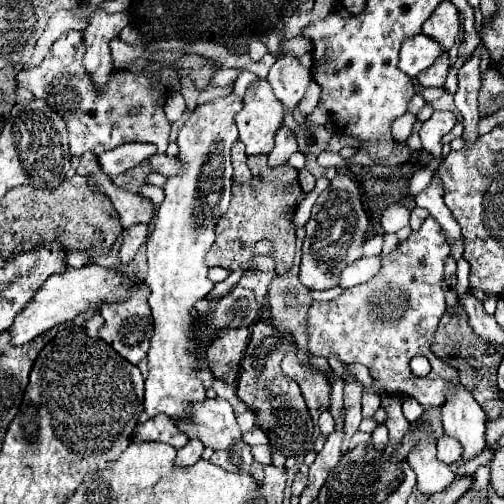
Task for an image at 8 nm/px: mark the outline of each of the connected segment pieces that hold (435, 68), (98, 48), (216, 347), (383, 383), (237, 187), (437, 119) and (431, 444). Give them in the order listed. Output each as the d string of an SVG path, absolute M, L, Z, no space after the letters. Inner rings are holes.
M443 52L443 56L431 68L427 68L425 72L421 72L417 76L417 80L419 80L419 84L423 88L431 88L431 86L443 88L445 78L447 78L447 72L449 72L449 54Z
M97 10L89 18L89 26L83 30L83 42L87 44L87 54L83 56L83 64L91 76L91 82L99 90L107 86L109 72L111 72L109 40L117 36L127 24L129 18L125 12L109 14L105 10Z
M223 328L223 332L217 332L215 340L207 348L207 360L213 366L215 378L225 382L237 380L247 340L247 328Z
M429 216L423 222L423 226L409 236L409 240L399 242L399 246L393 252L383 256L383 268L373 280L359 284L355 288L349 288L339 298L333 298L329 302L313 302L313 306L309 308L309 314L307 314L309 352L313 356L323 356L323 358L337 354L343 364L359 362L369 368L369 372L375 380L375 388L381 388L389 394L401 392L401 394L413 396L423 408L441 406L445 402L445 384L459 382L457 370L451 368L449 364L441 362L439 358L435 358L435 354L429 348L433 332L445 312L445 294L441 290L441 284L445 278L443 276L445 260L449 256L451 256L451 246L447 242L447 236L441 230L441 226L437 224L437 220ZM413 356L425 356L431 362L431 372L425 378L417 378L411 372L409 360Z
M265 154L249 156L249 160L257 160L257 164L253 166L255 168L253 176L257 176L257 178L253 178L247 184L237 184L237 182L233 184L229 210L215 224L217 242L213 244L211 252L207 254L207 264L223 266L227 270L247 270L255 256L253 246L261 240L269 240L273 246L271 258L275 260L275 272L285 274L291 270L293 256L295 256L293 214L297 208L297 196L301 194L297 170L289 164L271 168L267 164Z
M433 112L433 116L419 130L423 148L433 156L441 156L441 138L457 124L455 112Z
M419 424L413 428L413 442L413 452L407 456L407 460L417 474L417 490L423 494L445 490L453 482L455 474L447 464L437 460L435 438L429 424Z

